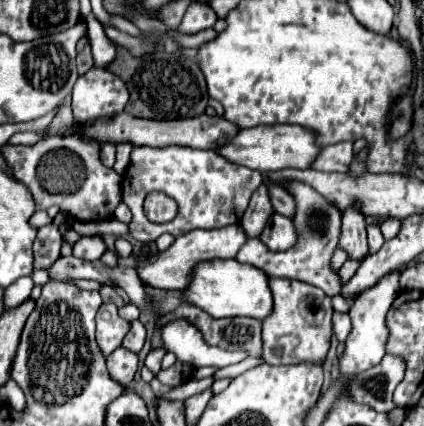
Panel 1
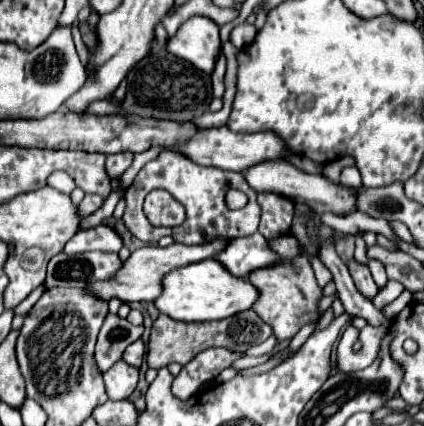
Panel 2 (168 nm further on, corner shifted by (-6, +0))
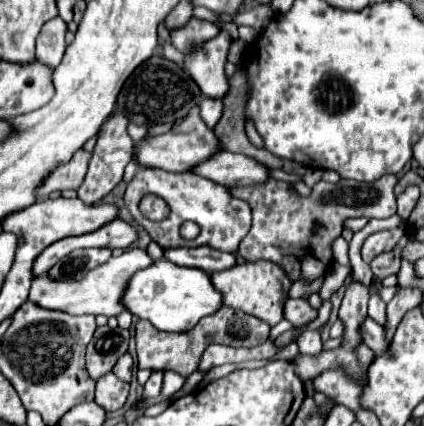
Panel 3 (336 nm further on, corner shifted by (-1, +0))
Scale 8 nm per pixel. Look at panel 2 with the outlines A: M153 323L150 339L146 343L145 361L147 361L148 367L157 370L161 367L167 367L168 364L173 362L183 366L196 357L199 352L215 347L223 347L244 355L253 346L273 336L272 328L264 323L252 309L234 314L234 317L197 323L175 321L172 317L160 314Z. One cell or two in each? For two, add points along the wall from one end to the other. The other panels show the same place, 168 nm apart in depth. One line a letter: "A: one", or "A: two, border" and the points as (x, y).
A: one

